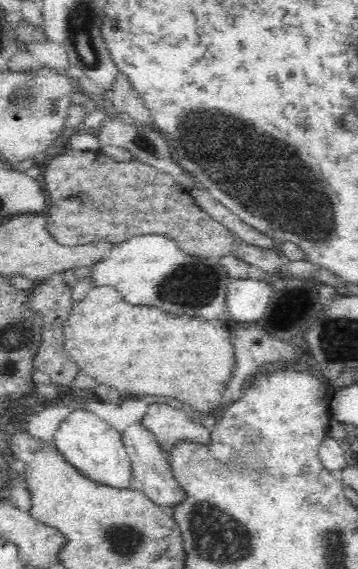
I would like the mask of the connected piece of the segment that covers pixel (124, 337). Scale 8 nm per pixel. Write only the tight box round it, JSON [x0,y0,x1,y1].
[63,286,235,417]

